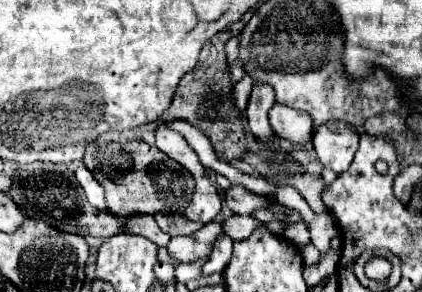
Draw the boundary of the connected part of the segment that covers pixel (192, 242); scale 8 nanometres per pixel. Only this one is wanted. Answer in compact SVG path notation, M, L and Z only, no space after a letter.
M218 221L206 223L200 231L192 233L188 237L170 239L168 253L174 259L178 259L180 263L192 263L196 259L206 259L212 253L212 247L220 233L224 233L222 223L218 223Z

